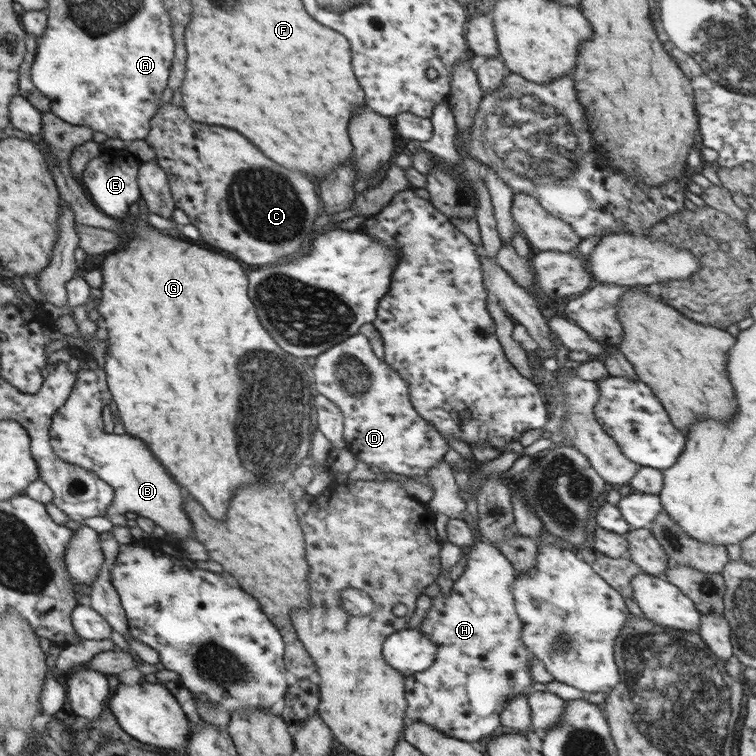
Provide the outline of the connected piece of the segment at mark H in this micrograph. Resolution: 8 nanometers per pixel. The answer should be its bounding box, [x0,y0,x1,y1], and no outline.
[405,539,535,744]

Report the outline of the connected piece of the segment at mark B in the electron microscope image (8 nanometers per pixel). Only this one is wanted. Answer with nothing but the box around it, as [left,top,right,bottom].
[50,347,193,542]

